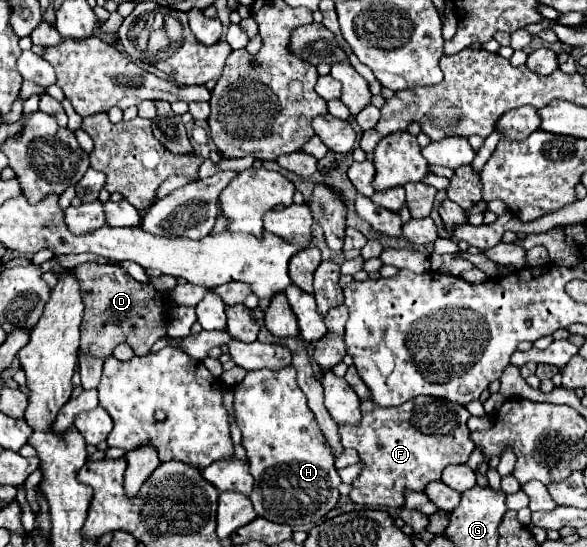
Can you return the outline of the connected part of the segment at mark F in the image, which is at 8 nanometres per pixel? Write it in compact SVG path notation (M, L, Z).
M414 397L400 407L380 407L374 401L362 401L360 425L338 425L342 447L356 449L360 463L364 463L360 475L352 481L352 491L348 497L354 503L372 507L402 507L404 491L424 491L430 481L440 479L446 465L468 461L470 453L474 451L474 441L470 439L470 429L466 427L468 417L470 413L464 405L438 397Z

